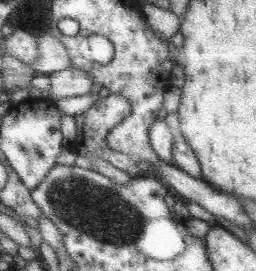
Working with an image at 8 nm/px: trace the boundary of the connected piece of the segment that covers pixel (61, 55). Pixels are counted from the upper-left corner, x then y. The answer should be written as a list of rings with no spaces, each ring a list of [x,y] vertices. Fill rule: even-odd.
[[[39,35],[36,39],[38,57],[30,65],[36,73],[52,74],[71,67],[71,59],[59,39],[53,35]]]

